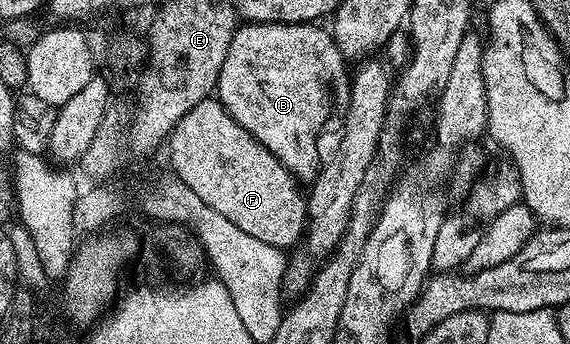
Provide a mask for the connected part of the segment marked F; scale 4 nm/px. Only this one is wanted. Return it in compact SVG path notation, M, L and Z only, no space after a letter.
M217 98L193 105L193 109L177 121L165 140L165 151L171 154L170 170L189 185L205 205L233 221L242 232L282 249L304 238L307 201L300 180L230 117Z

